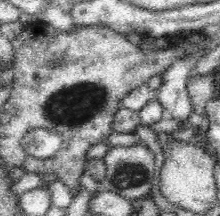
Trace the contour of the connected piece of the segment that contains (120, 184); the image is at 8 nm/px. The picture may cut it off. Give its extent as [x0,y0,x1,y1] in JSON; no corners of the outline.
[102,142,155,200]

